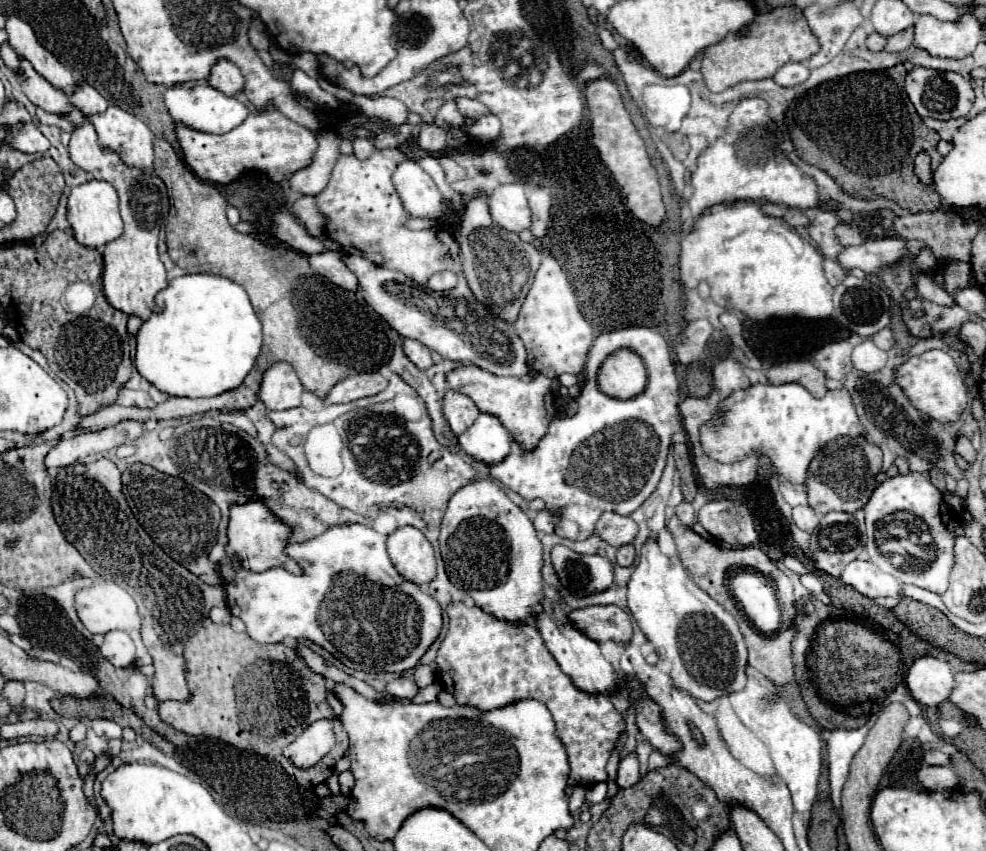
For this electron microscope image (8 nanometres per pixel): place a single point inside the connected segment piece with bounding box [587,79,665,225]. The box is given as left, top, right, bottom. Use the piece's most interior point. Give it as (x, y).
(620, 147)

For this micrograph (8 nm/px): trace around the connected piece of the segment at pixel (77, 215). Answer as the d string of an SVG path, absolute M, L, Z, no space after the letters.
M97 179L73 187L67 201L67 221L73 227L75 239L85 247L99 247L117 239L123 233L123 221L119 217L119 197L115 187Z

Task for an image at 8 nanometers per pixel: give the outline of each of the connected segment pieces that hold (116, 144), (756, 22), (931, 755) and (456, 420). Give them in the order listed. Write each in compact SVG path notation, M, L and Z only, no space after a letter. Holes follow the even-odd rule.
M107 107L103 115L91 115L89 119L97 131L97 141L105 151L117 153L127 167L143 171L145 177L153 173L153 133L141 119L119 107Z
M795 5L775 7L769 13L759 13L739 33L727 35L723 41L711 45L703 55L701 73L707 87L715 93L725 91L739 81L773 77L779 67L791 61L805 61L819 51L819 41L807 25L803 11Z
M933 749L933 751L927 751L923 755L923 765L947 765L949 763L949 755L941 753L939 749ZM927 763L927 764L926 764Z
M447 391L443 399L443 413L455 435L463 435L479 415L477 405L463 393Z

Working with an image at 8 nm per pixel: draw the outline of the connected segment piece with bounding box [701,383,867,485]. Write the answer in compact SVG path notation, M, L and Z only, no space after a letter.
M785 383L785 385L751 385L747 389L735 391L729 399L721 403L723 415L715 421L709 421L707 425L701 427L701 445L705 453L721 463L733 463L745 457L745 453L739 453L739 449L745 449L747 455L751 451L761 451L771 459L771 463L777 467L779 475L783 475L789 483L793 485L805 485L807 483L807 473L811 461L817 457L817 453L835 437L847 435L847 437L861 437L867 435L865 425L861 423L851 393L847 389L839 391L829 391L823 399L815 399L805 387L799 383Z

